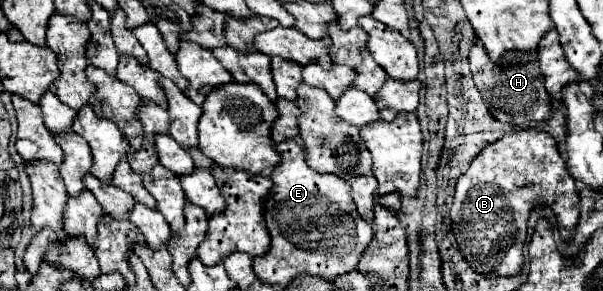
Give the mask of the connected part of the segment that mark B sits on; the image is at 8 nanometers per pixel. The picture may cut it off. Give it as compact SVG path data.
M521 129L521 131L505 133L501 139L485 145L471 161L469 169L457 179L455 199L451 207L451 221L461 253L479 273L517 275L523 265L521 249L525 243L529 211L535 205L545 205L545 203L553 207L559 219L561 235L567 241L579 219L579 193L575 187L575 179L565 169L565 161L559 155L555 139L547 131L537 131L537 129Z

